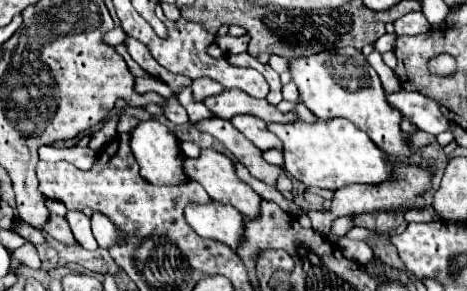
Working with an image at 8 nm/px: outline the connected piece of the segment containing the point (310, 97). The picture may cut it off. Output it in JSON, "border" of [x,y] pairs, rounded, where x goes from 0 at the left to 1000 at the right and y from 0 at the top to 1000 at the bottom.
{"border":[[[745,165],[745,186],[685,179],[672,192],[647,192],[621,206],[621,254],[638,296],[647,351],[672,385],[677,405],[741,405],[779,447],[801,495],[844,543],[878,543],[878,481],[861,467],[861,392],[827,357],[822,302],[809,254],[784,213],[775,179]]]}

